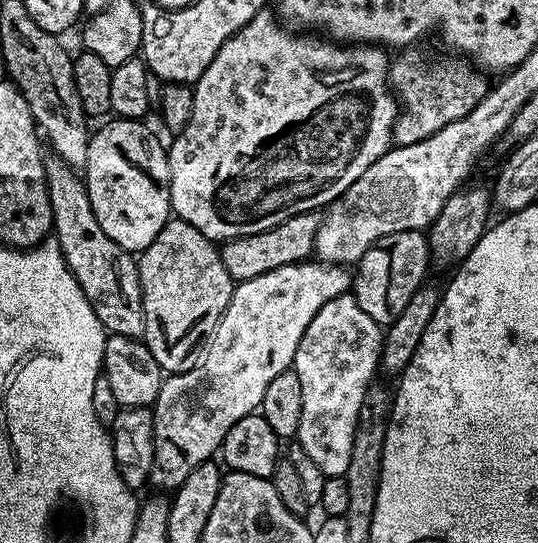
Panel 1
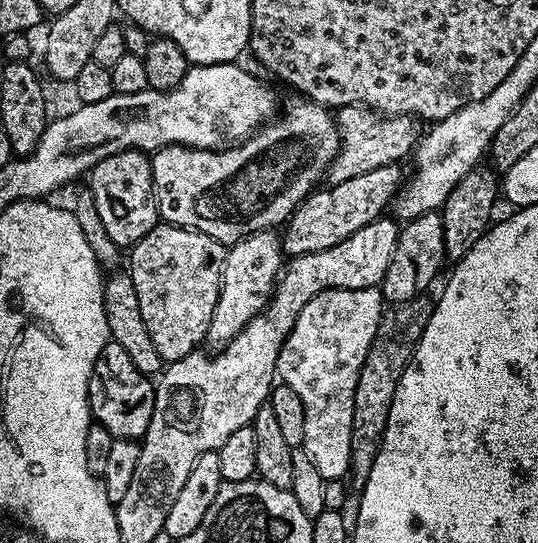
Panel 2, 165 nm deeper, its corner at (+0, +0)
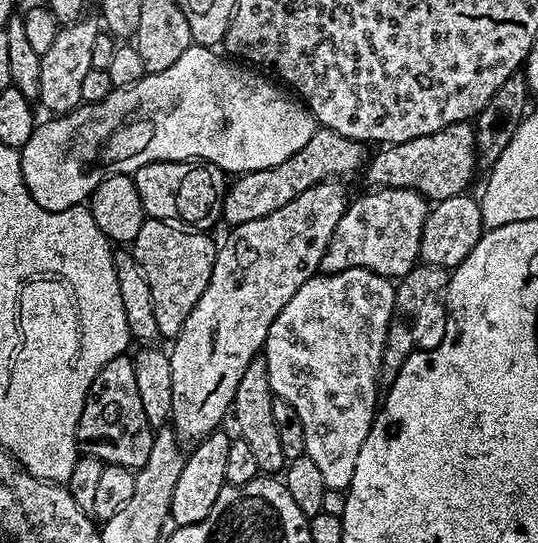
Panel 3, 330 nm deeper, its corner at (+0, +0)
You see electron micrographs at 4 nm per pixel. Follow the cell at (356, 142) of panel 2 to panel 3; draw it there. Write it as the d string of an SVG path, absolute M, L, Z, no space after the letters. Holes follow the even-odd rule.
M317 127L316 133L286 162L282 162L273 168L258 170L257 172L245 172L237 175L236 180L227 185L224 194L224 211L222 213L223 223L228 226L245 224L254 218L266 218L266 214L274 214L286 202L294 202L302 190L310 190L310 186L321 184L323 180L333 178L344 178L351 172L361 171L365 163L365 145L358 140L351 140L342 134L338 134L329 128Z

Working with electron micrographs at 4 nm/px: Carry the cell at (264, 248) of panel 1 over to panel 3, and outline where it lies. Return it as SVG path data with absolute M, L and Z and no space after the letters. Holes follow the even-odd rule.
M467 120L434 130L434 134L422 134L422 138L410 138L410 142L389 144L377 152L380 153L366 164L368 180L372 183L369 185L414 190L429 202L465 195L478 169L476 130Z

